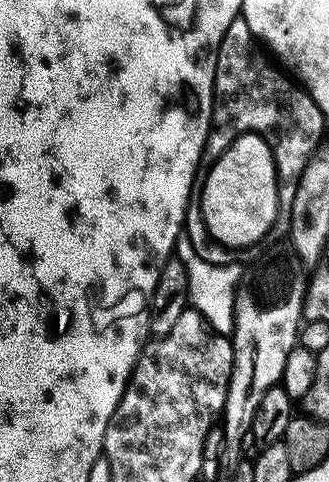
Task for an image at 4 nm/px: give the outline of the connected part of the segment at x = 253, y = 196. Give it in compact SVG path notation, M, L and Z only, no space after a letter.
M248 133L238 135L233 142L210 164L207 176L202 176L203 196L197 199L199 208L205 217L205 225L216 241L228 249L249 247L253 243L266 240L267 231L273 225L278 213L278 181L275 176L275 153L270 142L262 134Z

